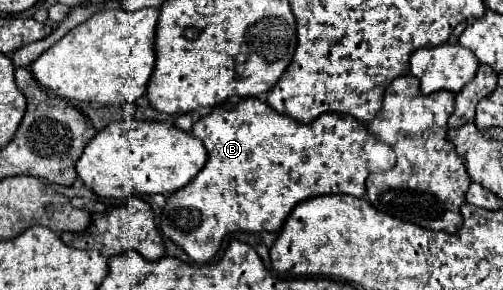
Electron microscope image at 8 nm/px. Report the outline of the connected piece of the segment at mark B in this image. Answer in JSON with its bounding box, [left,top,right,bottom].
[160,99,396,263]

